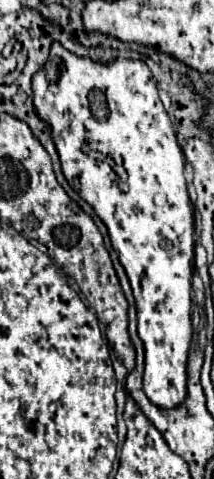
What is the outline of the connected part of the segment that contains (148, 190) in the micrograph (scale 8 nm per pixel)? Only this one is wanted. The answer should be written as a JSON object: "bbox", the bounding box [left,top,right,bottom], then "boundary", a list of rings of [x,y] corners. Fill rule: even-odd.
{"bbox":[33,44,195,408],"boundary":[[[53,44],[51,48],[51,58],[49,58],[49,64],[47,68],[39,70],[35,76],[33,76],[33,104],[35,104],[35,110],[41,118],[45,118],[51,126],[51,136],[53,136],[53,142],[55,142],[55,148],[59,152],[59,158],[61,158],[61,166],[63,166],[63,174],[67,178],[71,178],[73,182],[79,182],[79,196],[91,204],[91,208],[95,210],[95,214],[103,220],[103,224],[107,226],[109,230],[109,238],[111,238],[111,244],[119,256],[119,262],[123,264],[127,276],[129,276],[129,282],[131,282],[131,288],[133,288],[133,296],[135,296],[135,304],[137,304],[137,314],[139,314],[139,338],[143,340],[145,344],[145,374],[143,374],[143,390],[147,394],[147,398],[157,404],[157,406],[163,406],[163,408],[175,408],[177,404],[183,402],[185,394],[187,394],[187,354],[189,354],[189,346],[191,346],[191,276],[193,276],[193,232],[195,232],[195,222],[193,222],[193,206],[191,206],[191,200],[187,196],[187,182],[185,182],[185,156],[177,144],[177,136],[175,136],[175,130],[173,130],[173,124],[169,122],[169,116],[167,112],[163,110],[163,104],[161,104],[161,98],[159,98],[159,90],[157,90],[157,82],[155,78],[151,76],[149,68],[145,66],[145,62],[141,60],[117,60],[109,66],[101,66],[101,64],[95,64],[87,58],[79,58],[71,52],[67,52],[61,44]],[[49,66],[55,66],[55,70],[59,72],[59,80],[57,82],[51,82],[49,78]],[[89,92],[93,96],[99,94],[103,98],[91,98],[91,104],[89,104]],[[127,172],[127,174],[125,174]]]}

